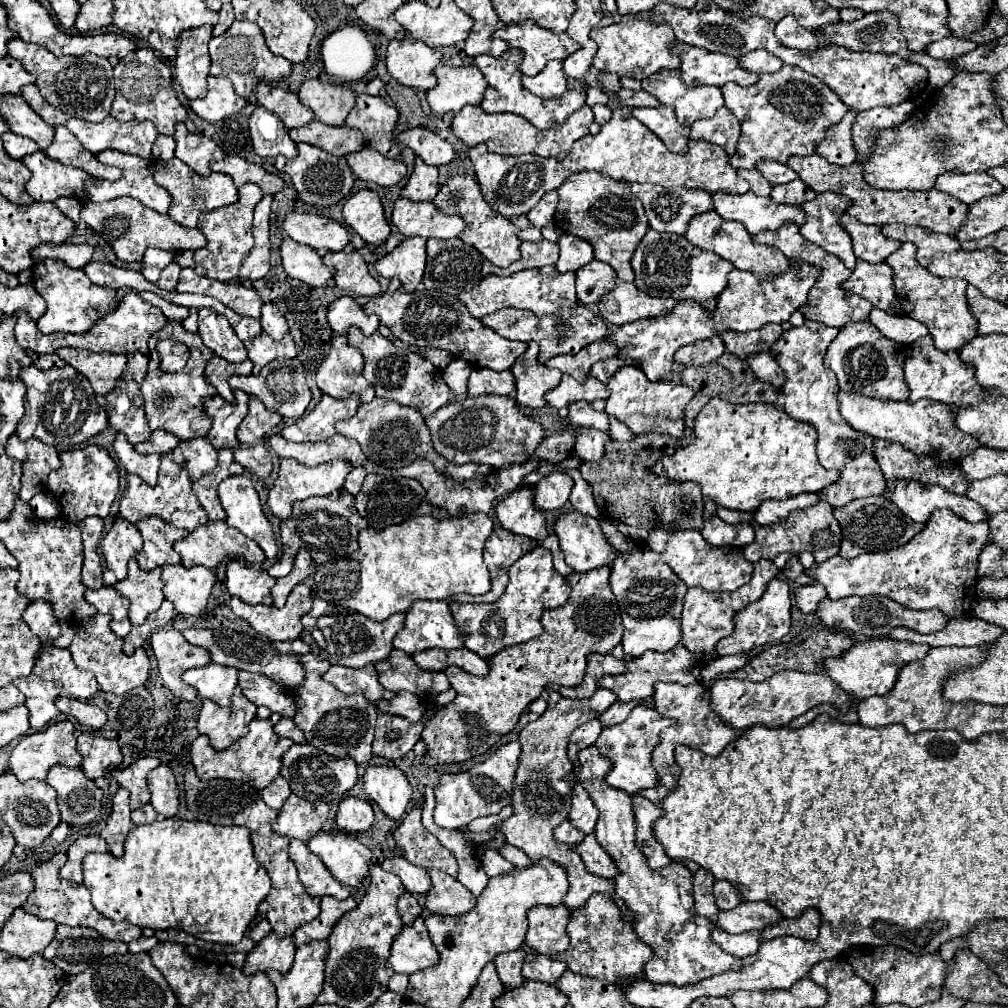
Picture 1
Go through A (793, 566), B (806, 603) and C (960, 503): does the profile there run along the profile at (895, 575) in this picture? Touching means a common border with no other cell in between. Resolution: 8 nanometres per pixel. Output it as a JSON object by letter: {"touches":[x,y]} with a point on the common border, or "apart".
{"A":{"touches":[808,575]},"B":{"touches":[823,586]},"C":{"touches":[956,516]}}

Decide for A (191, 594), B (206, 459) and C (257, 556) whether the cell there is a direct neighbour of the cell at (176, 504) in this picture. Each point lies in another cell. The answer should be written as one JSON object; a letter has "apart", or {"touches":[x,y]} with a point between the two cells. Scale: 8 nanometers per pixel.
{"A":"apart","B":{"touches":[181,467]},"C":{"touches":[198,526]}}

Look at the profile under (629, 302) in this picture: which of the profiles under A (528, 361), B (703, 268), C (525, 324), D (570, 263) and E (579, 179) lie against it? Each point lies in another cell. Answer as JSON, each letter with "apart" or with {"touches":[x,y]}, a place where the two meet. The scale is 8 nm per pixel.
{"A":"apart","B":{"touches":[643,291]},"C":{"touches":[602,319]},"D":"apart","E":{"touches":[625,281]}}

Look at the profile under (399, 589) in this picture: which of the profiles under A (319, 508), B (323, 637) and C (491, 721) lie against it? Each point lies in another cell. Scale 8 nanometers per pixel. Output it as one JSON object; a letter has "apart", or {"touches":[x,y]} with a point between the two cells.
{"A":{"touches":[347,555]},"B":{"touches":[357,610]},"C":"apart"}

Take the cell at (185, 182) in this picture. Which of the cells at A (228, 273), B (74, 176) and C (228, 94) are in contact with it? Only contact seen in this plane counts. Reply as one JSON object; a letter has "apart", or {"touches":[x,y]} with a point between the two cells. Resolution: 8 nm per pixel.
{"A":{"touches":[218,208]},"B":"apart","C":"apart"}

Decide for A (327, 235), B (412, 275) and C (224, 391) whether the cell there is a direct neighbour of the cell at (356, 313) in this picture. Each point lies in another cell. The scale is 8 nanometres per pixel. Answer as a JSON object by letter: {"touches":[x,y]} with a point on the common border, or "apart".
{"A":"apart","B":"apart","C":"apart"}

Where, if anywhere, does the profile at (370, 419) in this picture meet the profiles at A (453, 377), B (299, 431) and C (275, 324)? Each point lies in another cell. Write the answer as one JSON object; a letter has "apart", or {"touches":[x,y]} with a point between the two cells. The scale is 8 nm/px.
{"A":"apart","B":{"touches":[346,418]},"C":"apart"}

